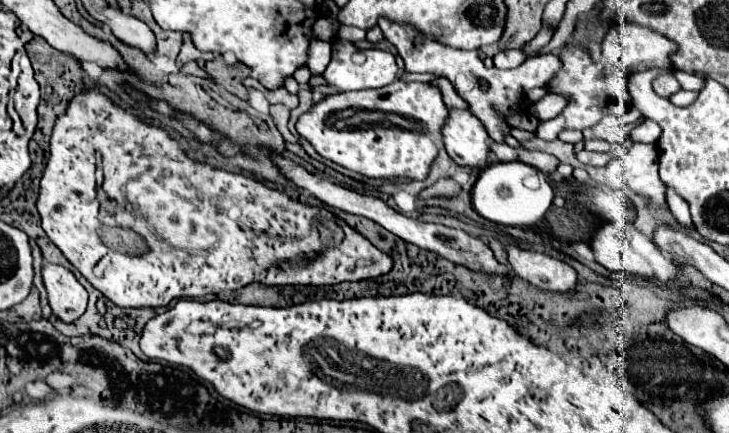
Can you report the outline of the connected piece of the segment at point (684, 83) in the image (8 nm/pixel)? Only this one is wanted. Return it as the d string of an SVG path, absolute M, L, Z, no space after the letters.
M675 72L675 78L679 80L683 90L697 90L699 92L703 88L703 78L699 78L699 76L691 76L691 74L685 74L685 72Z

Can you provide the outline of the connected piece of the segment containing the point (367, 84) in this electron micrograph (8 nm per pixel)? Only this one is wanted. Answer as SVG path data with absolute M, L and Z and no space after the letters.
M335 38L331 42L331 62L323 72L323 78L327 84L337 86L339 90L365 90L365 88L381 88L397 78L397 62L395 56L389 52L383 52L379 48L369 48L361 50L355 44Z

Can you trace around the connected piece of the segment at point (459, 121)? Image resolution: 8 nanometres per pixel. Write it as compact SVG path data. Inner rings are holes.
M449 110L445 122L445 150L459 164L473 170L491 166L491 138L469 110Z

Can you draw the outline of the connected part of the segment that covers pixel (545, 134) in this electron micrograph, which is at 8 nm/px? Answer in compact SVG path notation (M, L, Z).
M571 48L567 52L561 54L561 62L563 62L563 68L561 72L557 74L557 78L547 86L549 92L561 92L561 94L567 94L571 96L571 102L567 104L567 108L555 116L553 120L545 120L545 122L539 122L537 126L537 136L543 138L543 140L557 140L557 134L561 130L585 130L585 128L591 128L602 119L604 111L610 110L610 118L623 117L629 110L631 97L627 92L627 74L623 70L607 70L607 74L603 72L603 68L591 60L589 52L583 50L583 48Z

